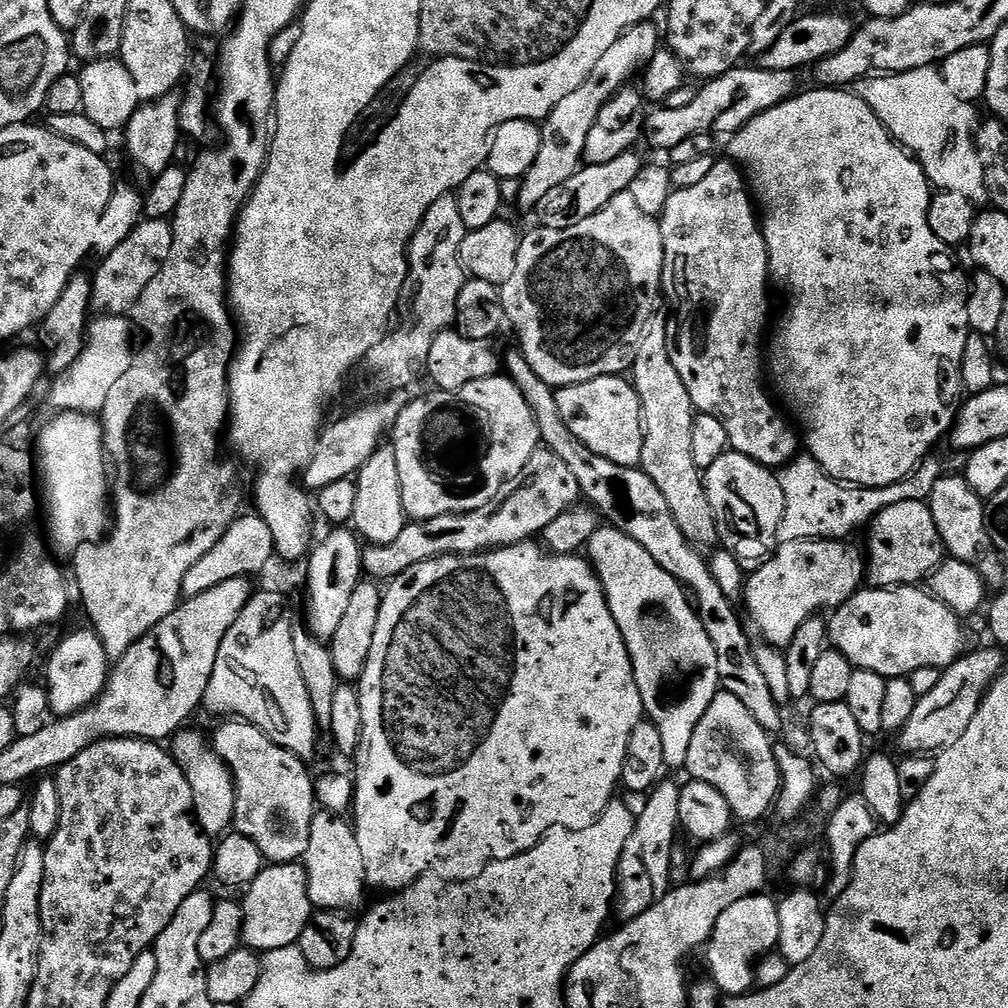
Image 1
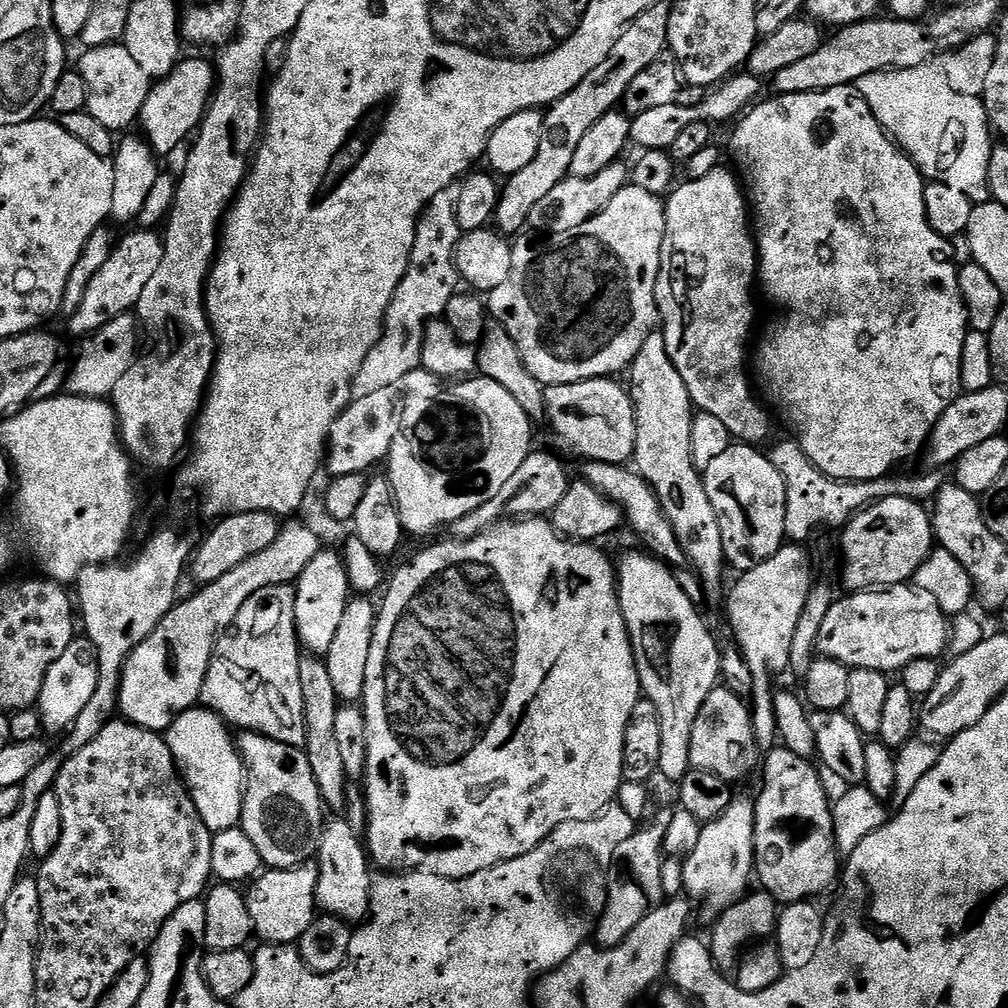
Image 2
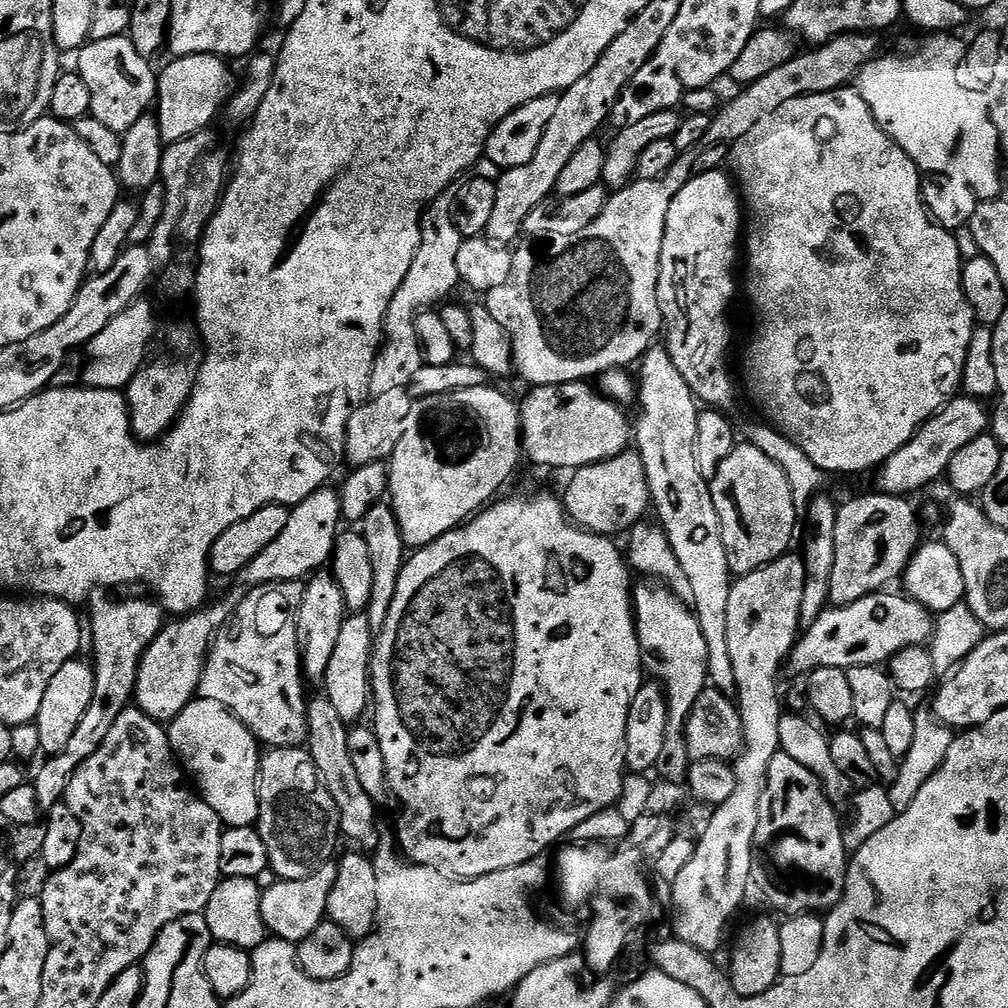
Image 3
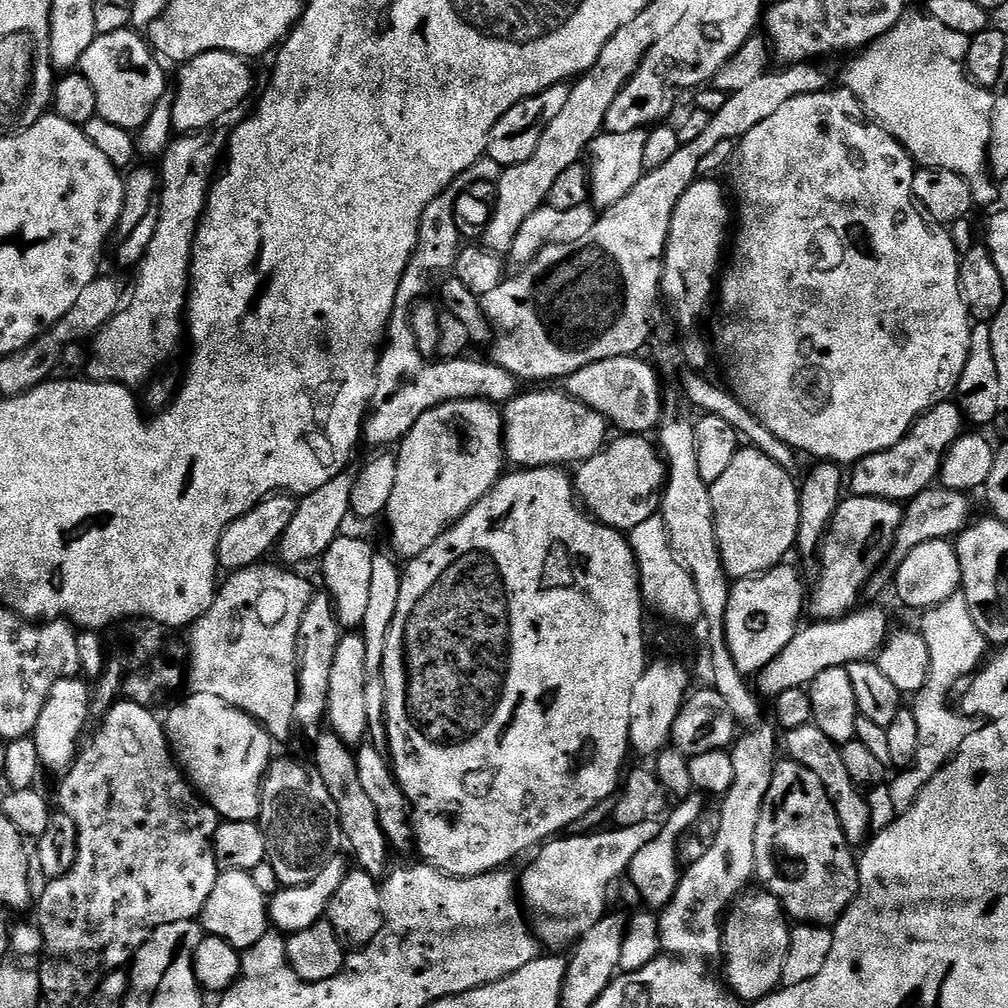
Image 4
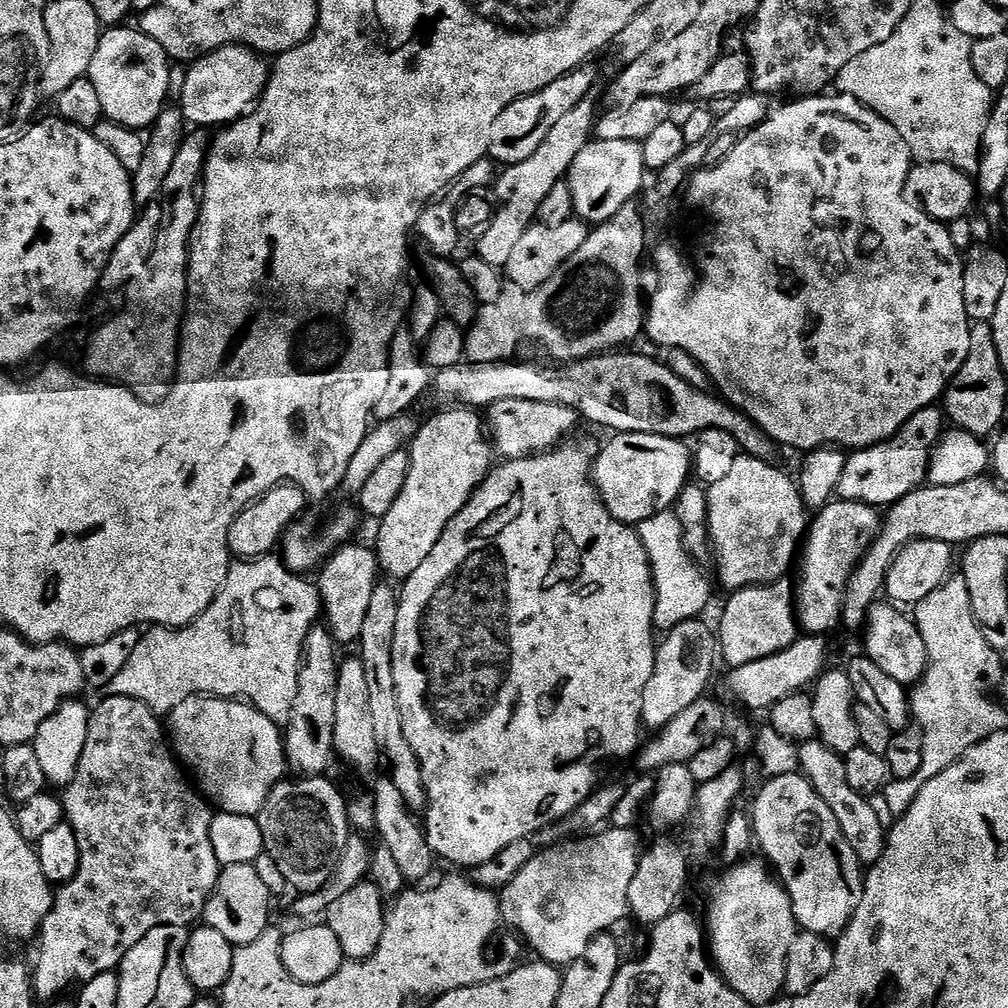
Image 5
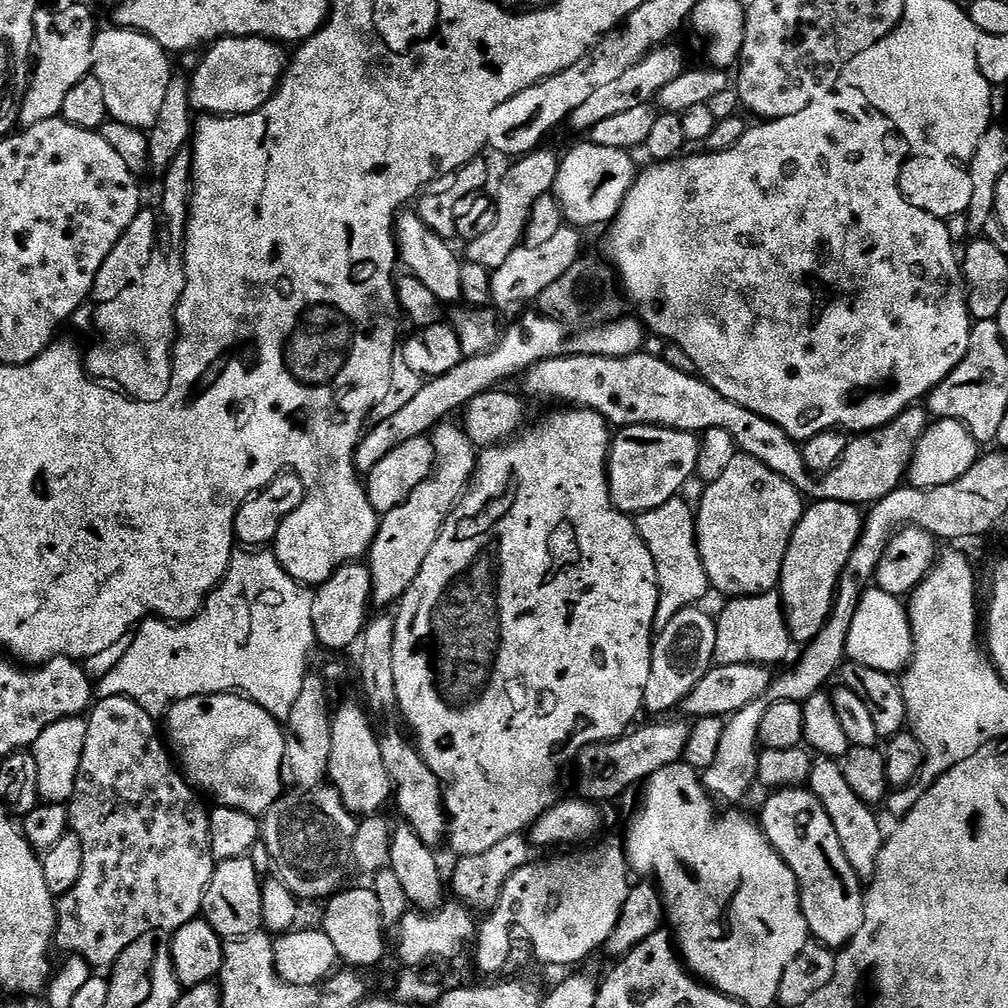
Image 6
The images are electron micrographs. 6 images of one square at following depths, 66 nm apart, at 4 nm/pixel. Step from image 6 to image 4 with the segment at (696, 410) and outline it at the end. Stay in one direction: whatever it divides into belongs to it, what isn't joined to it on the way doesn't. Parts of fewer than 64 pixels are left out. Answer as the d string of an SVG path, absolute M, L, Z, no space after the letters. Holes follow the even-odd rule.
M945 402L936 404L930 412L925 412L924 415L916 419L912 429L902 438L902 442L898 442L893 448L885 452L870 454L854 465L850 472L851 495L907 502L914 499L918 494L922 494L937 483L940 467L944 465L946 454L954 446L954 442L965 431L964 424L966 425L966 417L961 412L959 403Z

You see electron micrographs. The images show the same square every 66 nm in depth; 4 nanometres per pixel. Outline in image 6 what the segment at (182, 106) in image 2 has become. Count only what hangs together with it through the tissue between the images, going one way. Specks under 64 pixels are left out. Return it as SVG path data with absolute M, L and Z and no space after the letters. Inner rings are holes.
M232 36L215 41L193 71L190 104L193 111L217 116L254 113L276 95L287 71L288 54L277 41L261 36Z

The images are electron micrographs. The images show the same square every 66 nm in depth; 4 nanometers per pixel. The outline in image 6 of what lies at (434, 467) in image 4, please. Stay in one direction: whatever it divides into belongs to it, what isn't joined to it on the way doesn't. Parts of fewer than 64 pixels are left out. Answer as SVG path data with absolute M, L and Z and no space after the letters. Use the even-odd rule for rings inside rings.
M445 422L431 433L430 439L436 451L436 467L432 475L410 494L410 498L406 498L404 504L383 513L380 528L366 557L372 574L371 603L380 607L377 609L387 609L384 608L387 604L395 605L404 599L406 590L414 578L418 578L418 570L422 570L422 562L426 562L426 554L430 554L430 546L438 542L442 526L476 472L478 449L464 433L463 427L452 423Z

